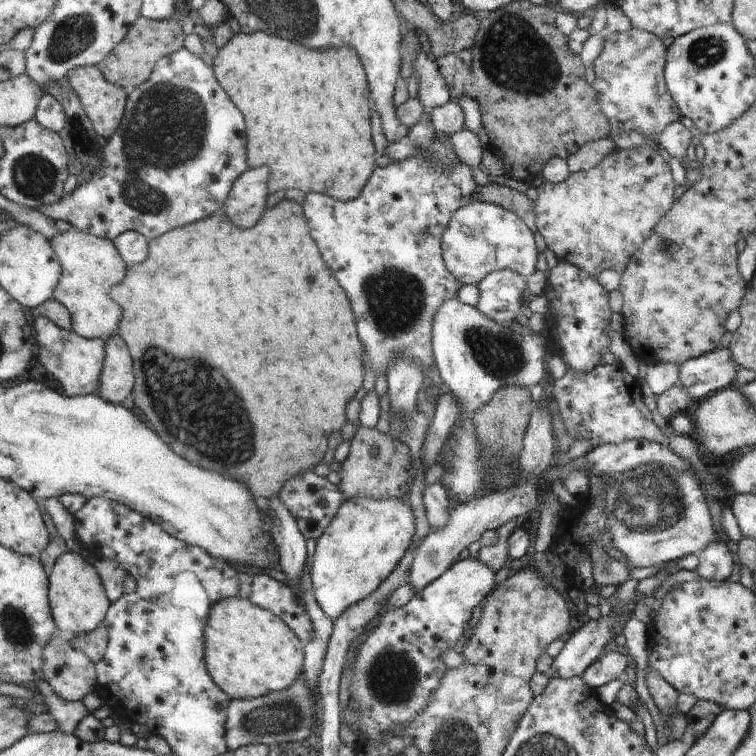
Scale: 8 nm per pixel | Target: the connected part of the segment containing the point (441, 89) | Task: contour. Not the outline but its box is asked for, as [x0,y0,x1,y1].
[413,51,451,108]

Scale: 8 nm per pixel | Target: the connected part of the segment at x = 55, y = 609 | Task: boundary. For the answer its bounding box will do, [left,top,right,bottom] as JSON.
[48,551,110,637]

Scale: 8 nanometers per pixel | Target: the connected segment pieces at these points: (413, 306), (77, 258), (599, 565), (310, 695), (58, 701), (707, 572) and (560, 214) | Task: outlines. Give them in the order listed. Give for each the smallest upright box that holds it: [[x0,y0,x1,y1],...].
[[302,115,478,376],[51,228,127,342],[588,546,630,587],[226,676,323,751],[35,679,88,734],[696,541,734,581],[534,147,674,276]]

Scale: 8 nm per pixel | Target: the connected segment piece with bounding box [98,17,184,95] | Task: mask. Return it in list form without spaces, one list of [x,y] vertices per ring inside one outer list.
[[[146,17],[138,18],[128,29],[126,36],[115,46],[116,52],[112,52],[112,56],[107,56],[108,60],[104,59],[104,64],[98,64],[98,68],[109,82],[122,87],[129,95],[139,84],[147,82],[160,59],[179,51],[182,42],[184,32],[177,19],[158,22]]]

